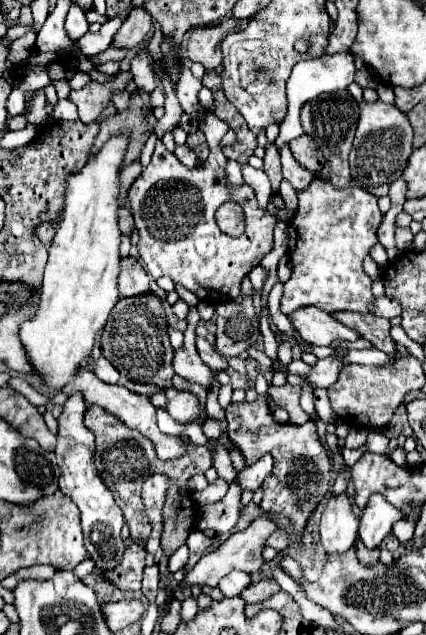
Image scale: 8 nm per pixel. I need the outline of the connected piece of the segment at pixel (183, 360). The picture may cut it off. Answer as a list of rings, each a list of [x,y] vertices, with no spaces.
[[[191,308],[189,316],[187,316],[187,330],[185,330],[185,346],[181,350],[175,352],[175,358],[173,358],[173,368],[175,368],[175,374],[179,374],[181,378],[185,378],[187,382],[195,382],[195,384],[201,384],[205,386],[205,390],[209,390],[215,380],[213,380],[213,372],[201,362],[199,354],[197,354],[197,348],[195,348],[195,328],[199,324],[199,314],[197,314],[197,308]]]

